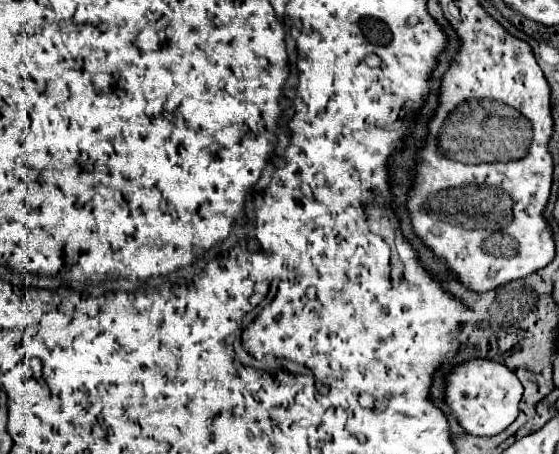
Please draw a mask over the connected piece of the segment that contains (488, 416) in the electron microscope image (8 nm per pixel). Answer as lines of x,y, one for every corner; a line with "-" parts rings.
471,360
453,368
447,376
445,400
457,416
459,424
473,436
495,436
503,432
519,414
523,386
517,376
503,364
491,360

